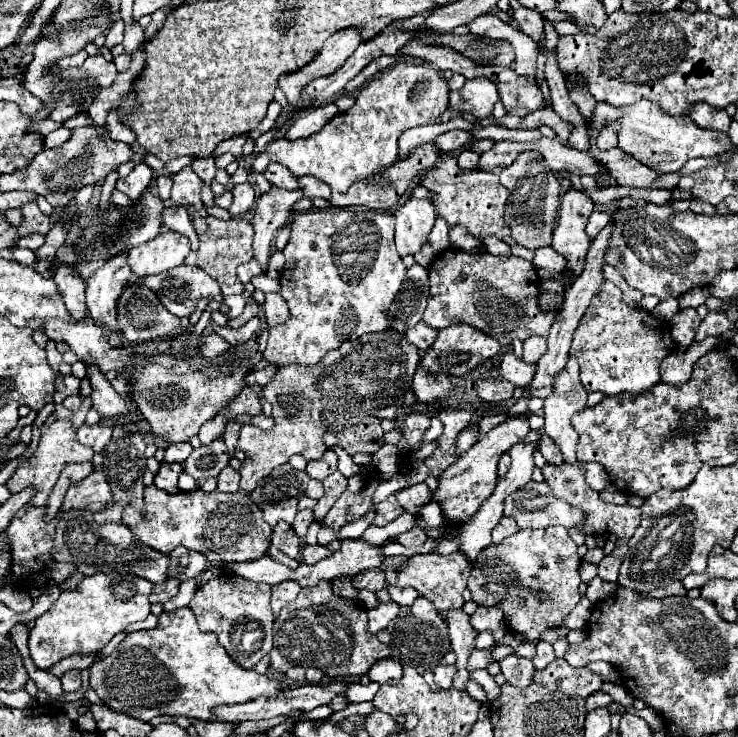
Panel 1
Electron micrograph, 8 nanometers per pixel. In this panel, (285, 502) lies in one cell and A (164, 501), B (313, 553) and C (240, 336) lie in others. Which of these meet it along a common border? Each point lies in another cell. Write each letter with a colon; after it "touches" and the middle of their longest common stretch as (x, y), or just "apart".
A: touches (259, 509)
B: apart
C: apart

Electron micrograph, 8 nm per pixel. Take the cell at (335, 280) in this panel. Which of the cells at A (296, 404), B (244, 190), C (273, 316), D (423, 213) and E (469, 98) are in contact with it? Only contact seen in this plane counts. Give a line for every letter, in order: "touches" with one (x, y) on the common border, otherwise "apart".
A: touches (332, 349)
B: apart
C: touches (288, 311)
D: touches (394, 235)
E: apart

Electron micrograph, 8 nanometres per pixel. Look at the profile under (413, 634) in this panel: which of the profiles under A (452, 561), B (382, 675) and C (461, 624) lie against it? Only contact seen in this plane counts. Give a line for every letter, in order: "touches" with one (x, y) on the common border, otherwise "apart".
A: touches (430, 601)
B: touches (397, 661)
C: touches (449, 634)

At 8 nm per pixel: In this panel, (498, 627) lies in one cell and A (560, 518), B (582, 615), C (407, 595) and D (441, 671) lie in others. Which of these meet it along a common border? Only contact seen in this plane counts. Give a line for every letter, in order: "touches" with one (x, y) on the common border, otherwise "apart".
A: apart
B: apart
C: apart
D: apart

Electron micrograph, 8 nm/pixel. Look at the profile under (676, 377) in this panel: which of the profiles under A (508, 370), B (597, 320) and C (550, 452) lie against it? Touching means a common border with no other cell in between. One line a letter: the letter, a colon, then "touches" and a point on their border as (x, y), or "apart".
A: apart
B: touches (661, 363)
C: apart

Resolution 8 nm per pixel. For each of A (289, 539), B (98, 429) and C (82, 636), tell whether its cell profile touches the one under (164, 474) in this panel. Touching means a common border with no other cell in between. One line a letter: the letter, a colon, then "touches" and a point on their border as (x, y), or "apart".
A: apart
B: apart
C: apart

